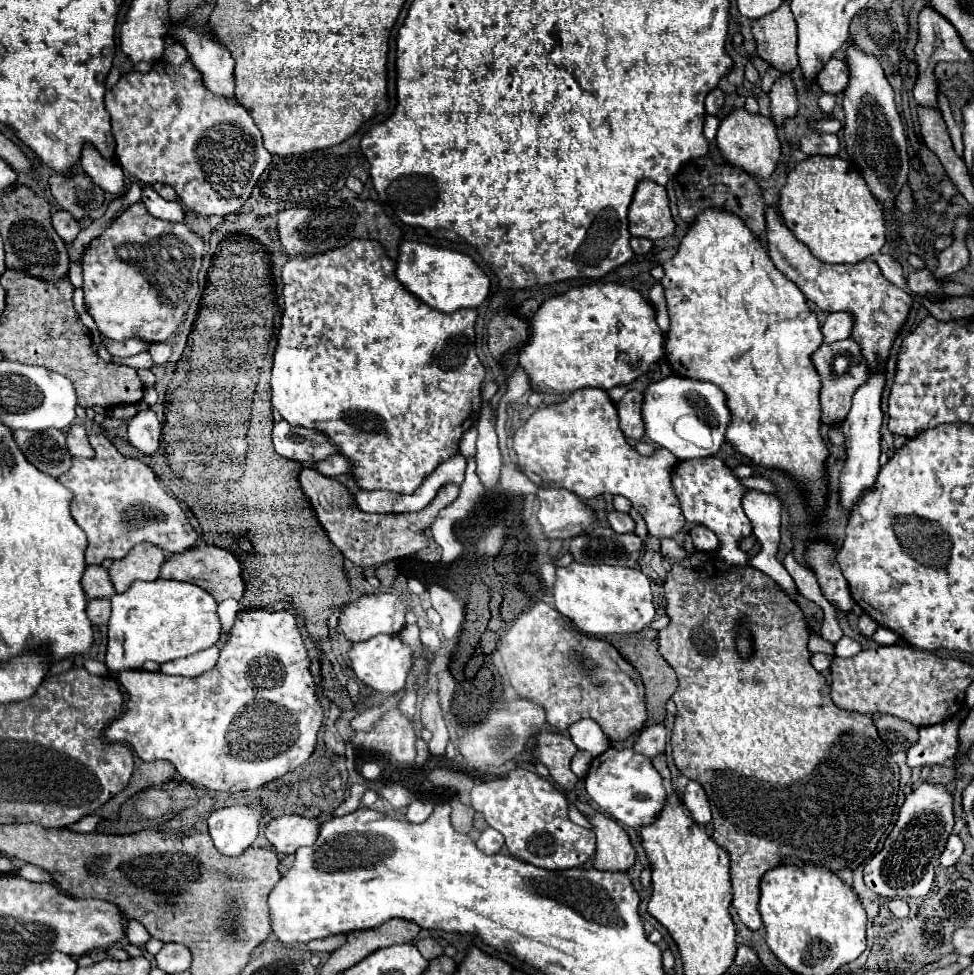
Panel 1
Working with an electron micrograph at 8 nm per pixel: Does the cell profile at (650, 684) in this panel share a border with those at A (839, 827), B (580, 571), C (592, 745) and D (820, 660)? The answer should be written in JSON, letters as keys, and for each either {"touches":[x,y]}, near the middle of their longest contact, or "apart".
{"A":{"touches":[667,663]},"B":{"touches":[628,634]},"C":"apart","D":"apart"}

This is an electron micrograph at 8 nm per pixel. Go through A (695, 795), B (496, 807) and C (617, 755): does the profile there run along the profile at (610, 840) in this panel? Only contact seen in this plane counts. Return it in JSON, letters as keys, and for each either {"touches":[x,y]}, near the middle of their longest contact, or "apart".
{"A":"apart","B":{"touches":[595,841]},"C":{"touches":[609,816]}}

